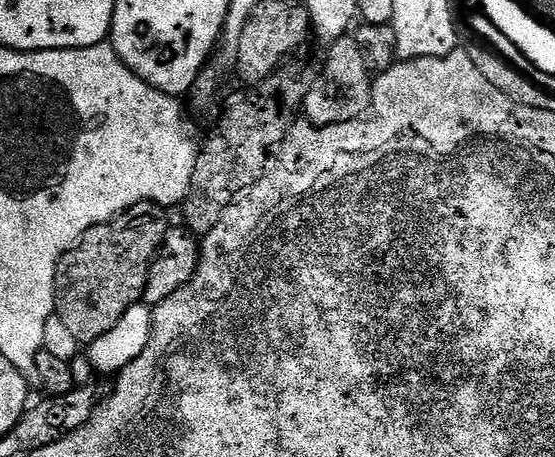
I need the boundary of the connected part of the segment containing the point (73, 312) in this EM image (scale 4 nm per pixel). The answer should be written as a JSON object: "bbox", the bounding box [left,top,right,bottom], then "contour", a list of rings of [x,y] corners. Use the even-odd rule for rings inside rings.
{"bbox":[57,204,171,346],"contour":[[[136,204],[127,214],[116,220],[87,230],[80,244],[66,252],[57,264],[57,308],[63,318],[63,326],[71,330],[73,337],[82,345],[88,346],[111,330],[131,310],[133,304],[142,303],[149,278],[149,268],[156,258],[165,235],[169,233],[171,221],[165,217],[166,209],[160,204]]]}

